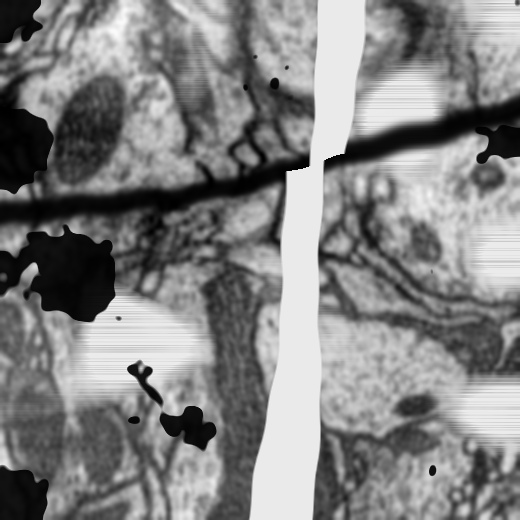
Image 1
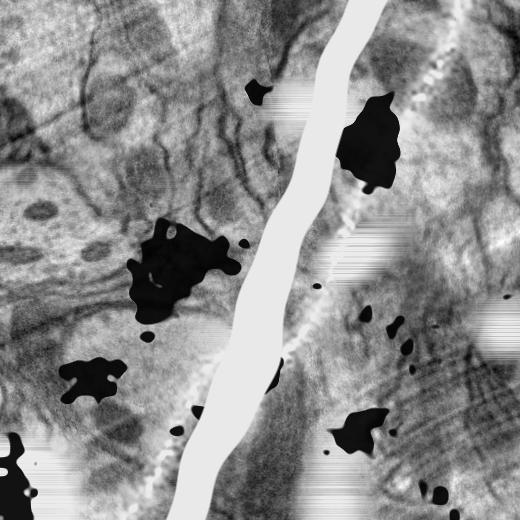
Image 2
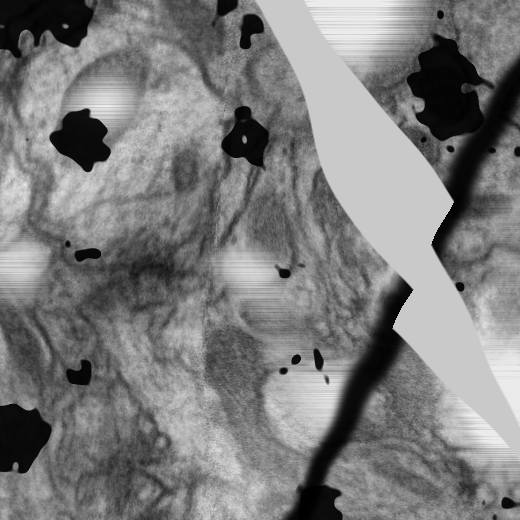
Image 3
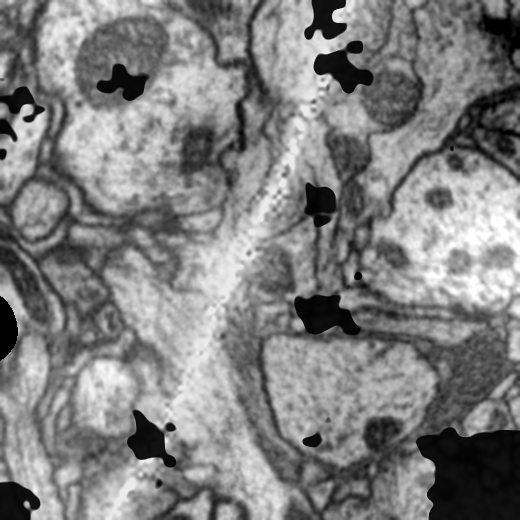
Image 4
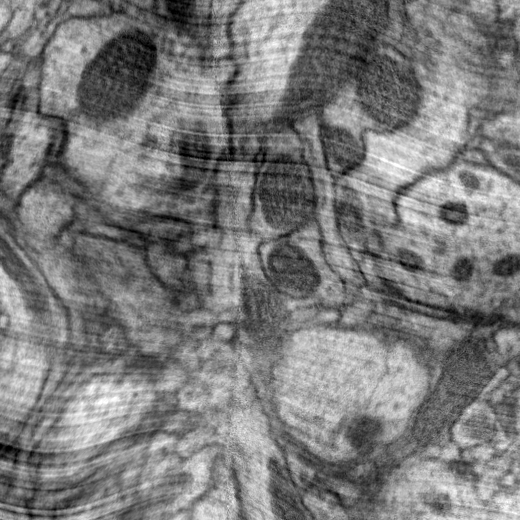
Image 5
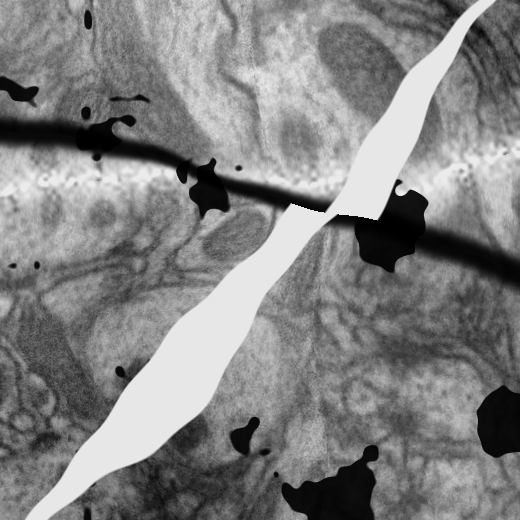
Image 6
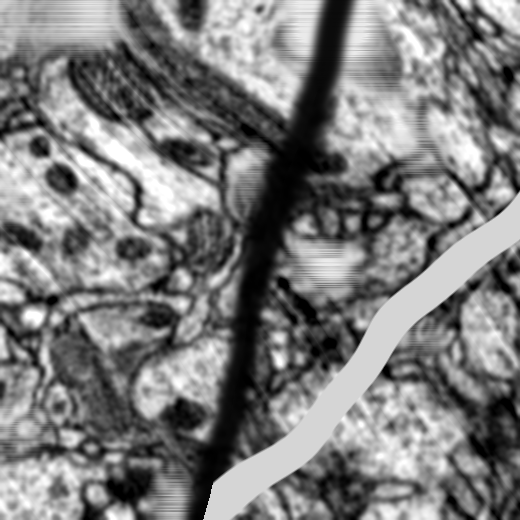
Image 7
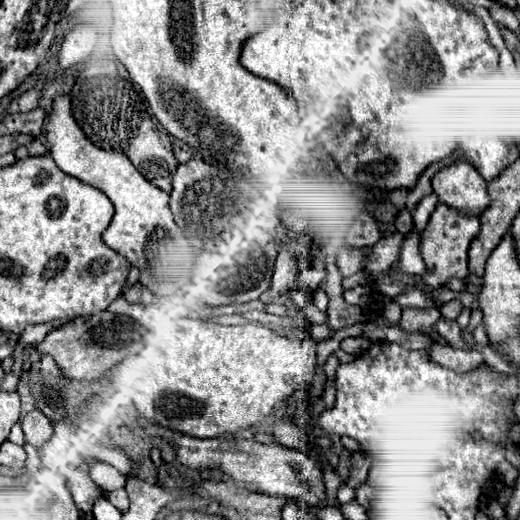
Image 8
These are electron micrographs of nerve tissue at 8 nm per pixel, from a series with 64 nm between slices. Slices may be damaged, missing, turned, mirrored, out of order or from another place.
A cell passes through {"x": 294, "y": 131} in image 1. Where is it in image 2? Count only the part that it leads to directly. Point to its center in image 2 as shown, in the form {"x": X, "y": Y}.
{"x": 181, "y": 119}

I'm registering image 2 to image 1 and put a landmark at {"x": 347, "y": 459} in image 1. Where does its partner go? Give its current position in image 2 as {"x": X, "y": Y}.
{"x": 225, "y": 480}

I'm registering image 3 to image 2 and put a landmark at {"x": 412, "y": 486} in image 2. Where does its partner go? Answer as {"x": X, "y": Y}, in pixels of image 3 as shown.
{"x": 137, "y": 499}

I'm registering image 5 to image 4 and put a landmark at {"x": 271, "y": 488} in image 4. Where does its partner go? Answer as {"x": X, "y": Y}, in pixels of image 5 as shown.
{"x": 259, "y": 454}

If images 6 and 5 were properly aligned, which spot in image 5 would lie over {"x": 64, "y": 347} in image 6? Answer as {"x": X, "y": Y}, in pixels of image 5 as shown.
{"x": 443, "y": 379}

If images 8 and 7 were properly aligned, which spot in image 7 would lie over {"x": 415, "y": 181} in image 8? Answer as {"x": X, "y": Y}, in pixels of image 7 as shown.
{"x": 370, "y": 177}

